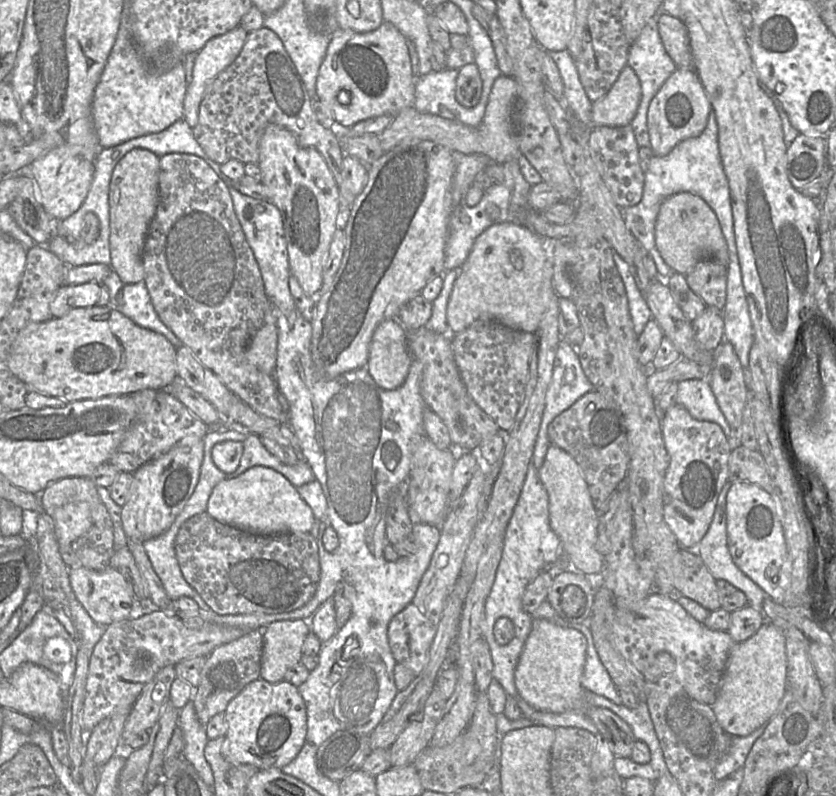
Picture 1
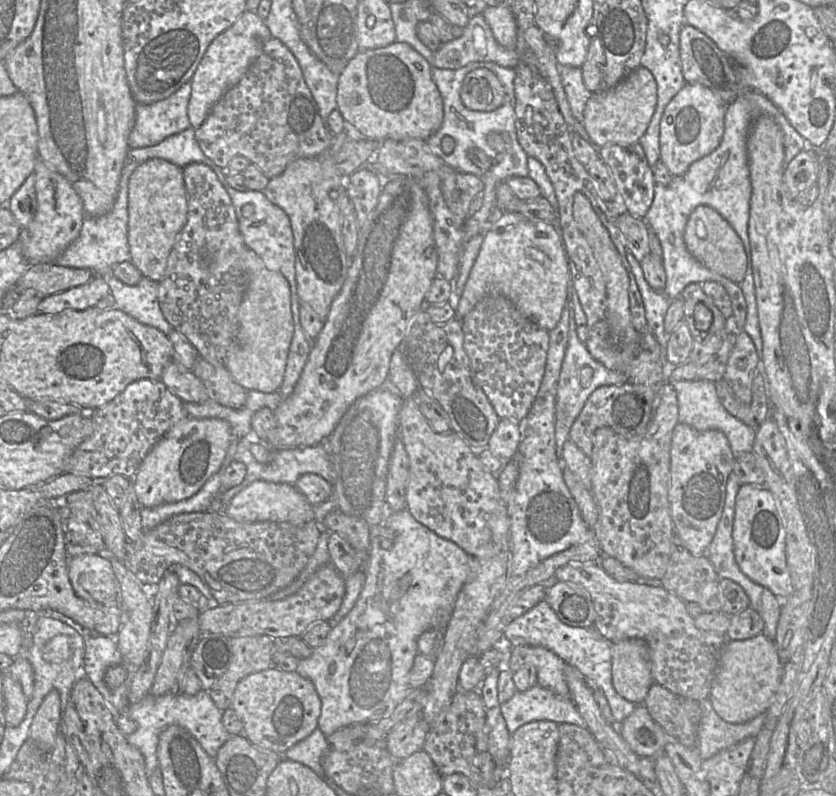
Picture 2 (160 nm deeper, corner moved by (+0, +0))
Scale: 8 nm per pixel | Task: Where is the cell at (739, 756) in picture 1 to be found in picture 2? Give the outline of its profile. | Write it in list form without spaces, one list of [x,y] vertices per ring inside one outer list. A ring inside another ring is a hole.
[[[709,698],[701,700],[700,723],[698,725],[699,753],[707,760],[719,751],[734,746],[760,732],[766,713],[761,713],[750,721],[740,724],[723,720],[714,710]]]

